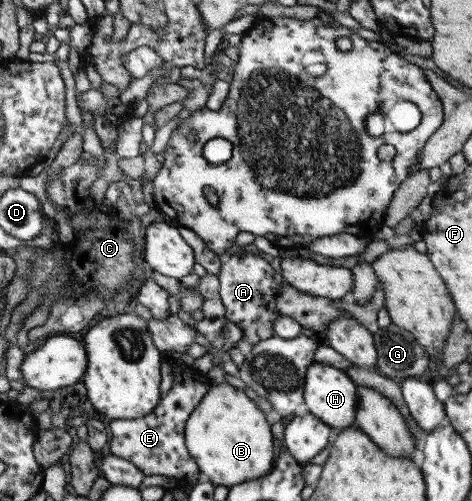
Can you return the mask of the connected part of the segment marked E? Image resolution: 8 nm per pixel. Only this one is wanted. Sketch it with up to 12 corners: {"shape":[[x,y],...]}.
{"shape":[[182,358],[150,413],[106,421],[106,452],[177,485],[203,478],[186,450],[188,415],[211,388]]}

